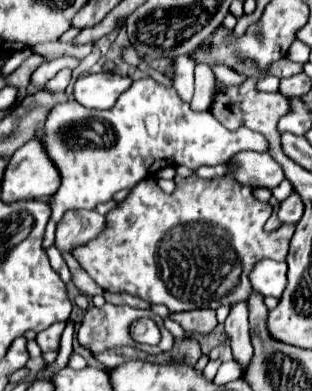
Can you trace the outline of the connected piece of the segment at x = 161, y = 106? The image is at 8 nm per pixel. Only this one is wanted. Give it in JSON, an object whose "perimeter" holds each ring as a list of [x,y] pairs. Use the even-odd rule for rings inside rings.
{"perimeter":[[[141,78],[137,80],[119,100],[113,108],[109,110],[91,110],[83,108],[77,102],[67,102],[59,104],[51,110],[45,126],[43,126],[43,142],[45,148],[59,168],[61,174],[61,186],[59,190],[51,196],[51,210],[53,216],[45,228],[43,236],[43,250],[47,250],[53,240],[55,240],[55,220],[63,216],[67,210],[79,210],[79,208],[95,208],[101,202],[107,202],[113,198],[115,192],[119,190],[131,190],[135,184],[139,184],[143,178],[155,174],[163,164],[173,164],[173,166],[187,166],[191,170],[197,170],[201,166],[217,166],[231,156],[243,152],[243,150],[253,150],[253,152],[269,152],[269,142],[265,136],[259,132],[253,132],[249,128],[239,128],[235,132],[227,130],[219,120],[211,114],[211,110],[205,112],[195,112],[187,102],[179,98],[173,86],[163,86],[155,82],[153,78]]]}

